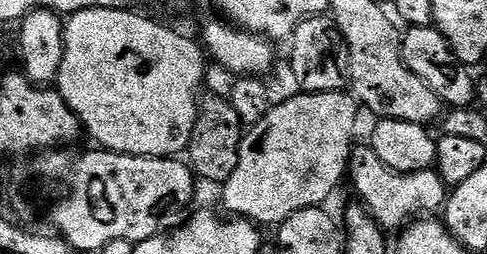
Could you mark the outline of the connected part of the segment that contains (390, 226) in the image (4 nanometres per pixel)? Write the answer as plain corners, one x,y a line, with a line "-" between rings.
367,145
354,148
349,160
349,183
350,179
356,193
359,194
358,202
366,207
367,214
372,215
380,227
388,232
398,232
424,213
438,212
446,204
449,194
447,184
434,170
415,171
411,175
388,171

